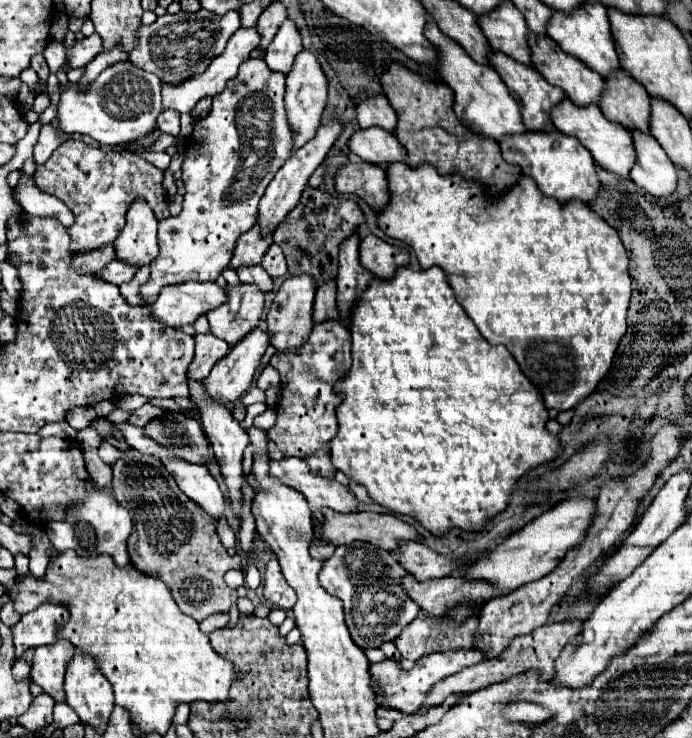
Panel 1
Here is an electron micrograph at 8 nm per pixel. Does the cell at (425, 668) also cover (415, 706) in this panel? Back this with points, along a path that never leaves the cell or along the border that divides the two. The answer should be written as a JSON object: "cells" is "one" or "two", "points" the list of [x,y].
{"cells":"one","points":[[414,683]]}

